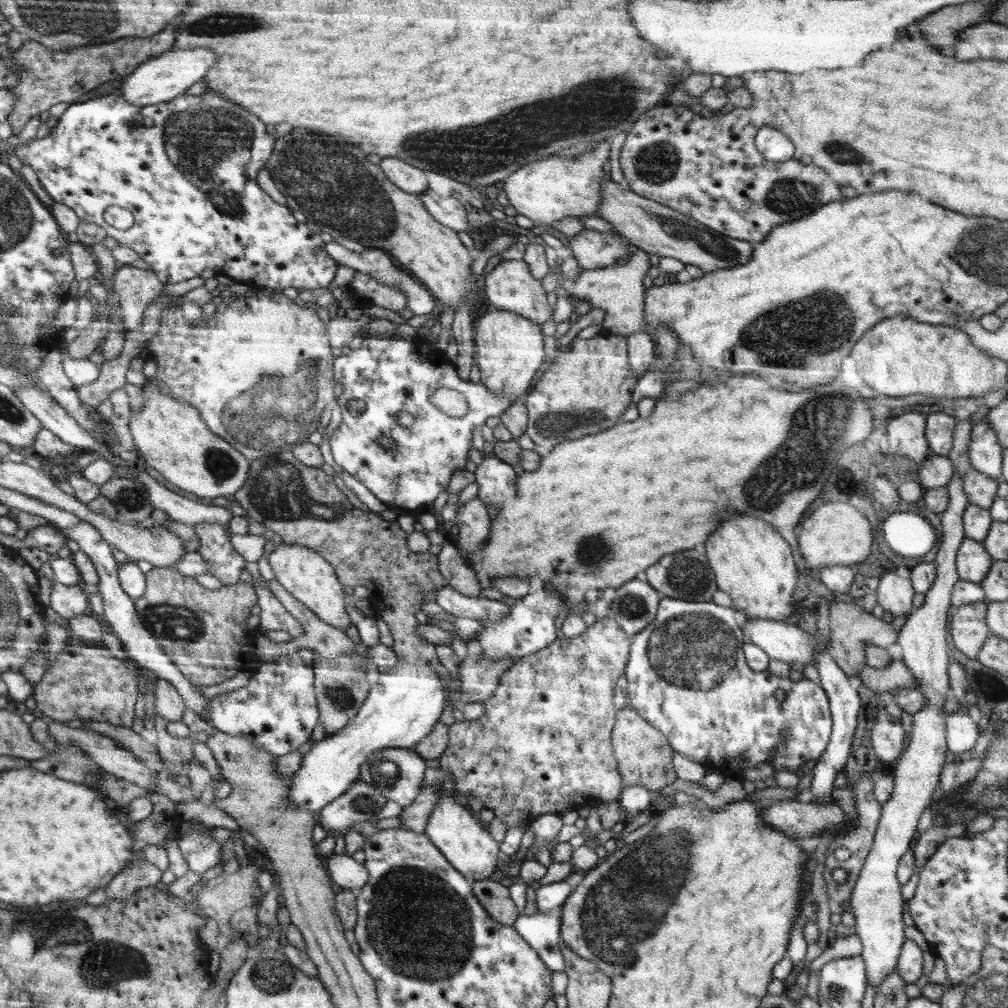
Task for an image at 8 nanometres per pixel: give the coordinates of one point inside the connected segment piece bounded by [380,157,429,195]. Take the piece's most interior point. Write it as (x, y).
(413, 180)

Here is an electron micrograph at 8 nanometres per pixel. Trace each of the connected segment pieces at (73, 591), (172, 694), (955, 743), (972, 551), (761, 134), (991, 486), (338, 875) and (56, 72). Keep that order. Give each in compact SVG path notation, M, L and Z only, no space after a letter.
M54 582L49 606L63 618L71 619L89 613L89 595L84 593L82 584L64 586Z
M154 679L154 710L157 716L167 721L182 720L187 706L176 687L166 679Z
M962 710L947 715L945 720L946 740L950 752L958 756L974 747L979 737L976 724L968 713Z
M965 538L959 546L956 557L955 565L959 580L980 584L985 579L993 561L982 542Z
M764 125L758 129L756 136L757 148L766 160L775 163L785 163L794 156L794 143L781 129Z
M972 468L963 478L963 491L970 505L990 509L1002 478L992 478Z
M332 853L328 864L330 877L343 889L359 891L368 884L369 871L352 857Z
M170 24L166 32L158 32L158 36L152 38L126 38L102 46L76 47L62 51L52 51L38 42L25 40L21 49L13 52L16 66L23 66L22 72L18 73L20 83L8 88L17 94L17 101L7 118L14 134L22 132L24 124L30 118L38 116L52 105L58 102L76 102L82 94L91 92L100 84L134 72L137 66L150 60L150 56L166 52L174 44L174 32L176 26Z

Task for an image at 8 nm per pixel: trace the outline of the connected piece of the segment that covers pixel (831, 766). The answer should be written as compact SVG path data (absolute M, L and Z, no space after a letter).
M824 643L821 644L821 652L817 656L817 663L814 663L814 667L818 669L820 675L820 685L825 692L829 695L829 708L832 710L833 728L832 738L829 740L828 748L813 766L813 781L807 795L808 801L816 803L817 805L823 805L829 802L831 799L826 796L832 796L833 781L836 778L838 771L845 767L846 761L850 756L852 739L858 726L859 708L861 705L861 698L859 692L852 688L848 676L842 672L840 666L834 662L832 655L829 653L828 646Z

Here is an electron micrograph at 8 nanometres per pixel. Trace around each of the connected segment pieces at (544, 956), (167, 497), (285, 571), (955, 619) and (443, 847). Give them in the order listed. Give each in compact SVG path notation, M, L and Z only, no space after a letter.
M556 908L550 912L523 914L513 925L520 936L537 949L541 959L552 972L562 972L565 969L560 945L561 924L561 909Z
M140 471L136 473L142 484L147 486L149 499L154 509L160 509L168 515L173 522L180 522L187 525L198 525L200 523L212 523L229 525L233 518L230 509L218 505L207 505L201 502L190 500L153 479L148 473Z
M280 544L267 556L275 579L306 608L309 608L322 622L346 630L350 618L344 612L344 592L336 578L333 565L321 554L300 544Z
M976 601L970 604L964 603L954 608L951 613L952 621L950 626L952 629L952 640L954 641L956 648L962 652L961 657L976 659L985 640L991 634L985 621L987 603L985 601Z
M448 791L441 794L440 803L432 812L430 820L423 832L437 845L444 854L446 861L464 874L471 881L480 882L488 878L498 864L498 843L490 838L490 834L482 828L476 814L468 808L466 801L454 796Z

